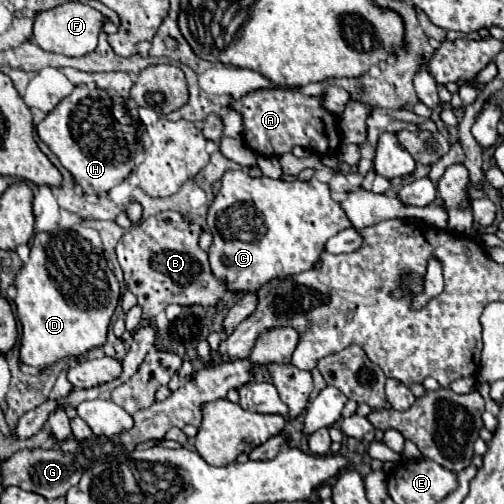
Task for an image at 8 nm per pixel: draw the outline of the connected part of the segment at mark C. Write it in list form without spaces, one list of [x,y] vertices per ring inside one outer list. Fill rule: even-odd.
[[[228,171],[222,177],[222,185],[218,195],[208,207],[208,229],[214,237],[208,257],[210,257],[210,271],[216,279],[224,281],[226,287],[234,293],[244,291],[260,291],[268,281],[290,277],[302,271],[312,269],[324,245],[330,237],[340,233],[342,229],[350,227],[350,219],[344,213],[342,205],[332,199],[328,183],[318,181],[312,177],[310,181],[284,181],[284,179],[270,179],[270,177],[250,177],[244,171]]]

